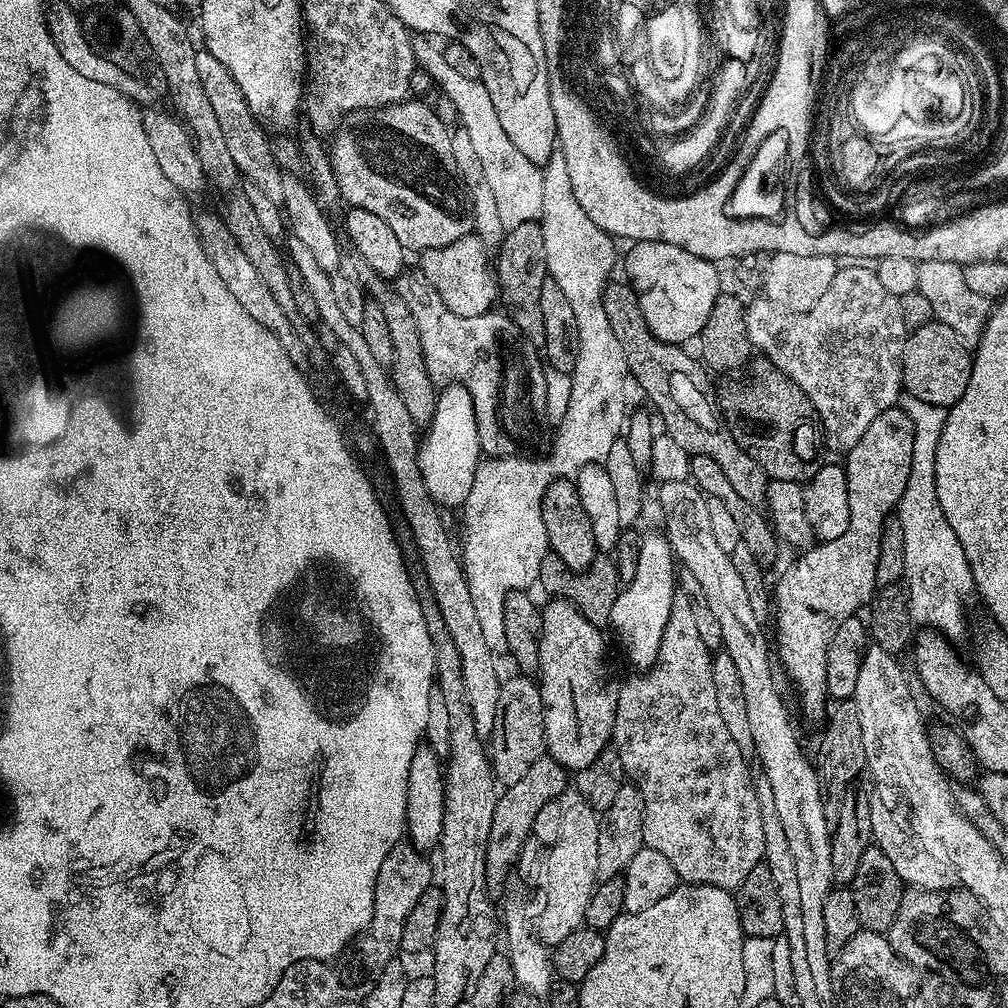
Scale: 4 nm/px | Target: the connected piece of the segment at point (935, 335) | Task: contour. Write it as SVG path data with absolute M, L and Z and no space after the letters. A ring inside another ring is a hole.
M933 322L911 329L902 358L903 391L914 398L922 398L922 402L947 410L960 401L962 394L966 394L972 373L972 357L973 353L960 341L958 334L950 330L950 326Z

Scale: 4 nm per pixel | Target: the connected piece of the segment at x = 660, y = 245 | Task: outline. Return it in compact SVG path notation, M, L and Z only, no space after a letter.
M637 240L631 245L628 257L623 257L622 268L628 271L627 283L638 294L638 302L642 306L642 314L646 314L646 326L662 342L667 344L687 345L687 340L695 341L706 325L706 320L713 309L715 300L722 293L720 272L713 261L698 258L698 254L690 254L690 250L682 250L682 246L662 242L661 240Z

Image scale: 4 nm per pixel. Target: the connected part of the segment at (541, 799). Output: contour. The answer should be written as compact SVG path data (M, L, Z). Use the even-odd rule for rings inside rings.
M545 754L538 758L538 762L534 762L534 766L530 766L530 770L526 770L523 778L518 778L518 782L507 785L497 795L494 822L490 822L490 838L486 842L486 882L489 893L499 893L502 888L500 876L507 877L513 871L514 862L518 860L523 844L532 835L538 809L546 806L548 800L563 797L567 784L569 787L569 773L553 756Z

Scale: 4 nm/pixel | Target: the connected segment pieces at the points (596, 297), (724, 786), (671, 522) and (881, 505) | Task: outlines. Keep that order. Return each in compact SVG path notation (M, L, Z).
M560 151L553 152L552 156L547 160L545 164L542 166L542 171L544 173L544 177L542 178L542 214L539 218L540 229L542 230L542 243L546 246L546 266L548 267L548 274L551 280L554 282L558 282L558 287L561 288L562 294L566 294L566 299L569 300L571 308L574 310L574 318L578 318L578 362L574 366L574 370L570 373L570 380L572 380L572 389L568 392L568 405L564 408L564 417L560 420L560 429L556 432L556 445L552 448L552 453L549 454L545 460L531 460L530 457L524 456L525 454L509 454L506 456L497 456L495 458L488 458L481 463L480 467L476 469L476 473L474 474L474 486L470 486L470 494L466 498L466 502L462 505L462 513L464 512L464 548L462 544L462 563L464 566L464 573L466 574L466 582L470 586L470 599L474 602L474 610L478 614L478 623L482 625L482 634L486 637L486 646L490 646L493 650L504 650L506 649L506 630L502 626L502 618L506 614L505 605L508 603L508 594L510 592L519 592L521 590L531 589L531 584L534 585L539 581L540 578L540 563L545 558L546 549L548 548L548 540L544 536L544 523L542 522L542 498L546 494L546 490L551 486L554 478L563 477L565 474L575 473L582 466L586 466L587 464L595 464L597 462L602 462L606 458L606 453L610 450L610 445L614 443L615 440L621 439L622 433L626 428L626 411L624 412L624 383L629 383L630 373L628 371L628 367L626 366L626 358L622 358L622 346L618 346L618 338L614 338L614 330L610 330L610 322L606 319L606 310L602 308L602 294L604 293L604 287L608 285L610 282L610 277L608 276L612 272L612 267L617 267L618 264L618 256L616 260L616 244L617 241L613 239L613 237L608 235L606 230L602 230L602 226L598 226L594 223L590 217L586 214L586 210L582 210L582 205L578 202L578 198L574 198L574 186L570 186L570 173L568 168L566 167L566 158L560 153Z
M683 594L677 595L670 614L670 622L664 631L664 641L660 647L658 658L651 668L641 671L639 674L632 674L636 676L630 677L625 684L623 681L619 685L620 693L616 703L616 717L614 718L611 743L622 758L622 766L627 779L635 784L636 789L644 799L644 821L642 822L644 847L653 848L666 854L666 858L670 858L674 870L685 884L709 884L710 886L735 890L740 887L746 874L750 874L750 870L754 870L754 866L758 866L763 861L762 810L758 806L753 773L748 773L748 764L744 761L745 749L740 748L738 742L734 742L734 738L730 738L730 730L726 730L726 722L722 722L722 714L718 711L718 697L714 694L712 657L713 653L706 646L706 642L702 642L702 637L698 634L698 625L694 622L694 610L688 597Z
M688 480L660 484L658 490L660 512L664 515L662 528L668 537L672 552L683 569L694 574L694 579L702 586L706 603L714 613L714 618L718 618L718 627L722 630L723 651L728 652L736 663L750 718L752 748L764 767L761 768L762 774L770 782L770 790L774 790L774 806L778 809L778 818L782 818L786 839L790 841L790 854L794 857L806 937L806 959L818 994L825 1002L831 1001L834 956L828 951L826 942L824 907L826 898L834 887L834 866L830 863L833 833L826 822L820 777L816 775L813 761L809 757L807 760L800 749L796 728L792 725L792 716L784 705L784 696L780 693L779 686L776 685L776 676L772 673L774 652L770 647L769 633L768 636L764 633L765 625L760 624L754 615L750 597L746 594L746 585L742 582L742 574L738 574L732 561L732 553L722 550L722 546L718 546L718 541L714 538L708 497L695 483Z
M900 406L882 410L882 414L870 422L866 434L858 438L858 443L842 460L850 498L850 526L846 526L846 534L842 534L842 538L817 542L811 548L801 551L797 555L800 557L774 584L774 648L778 653L779 665L781 662L800 691L801 710L812 720L823 721L830 704L826 686L826 650L830 650L830 642L834 642L834 634L838 634L838 626L842 626L846 618L857 615L861 611L859 608L864 603L865 607L877 591L876 563L884 526L890 514L895 513L902 492L906 490L906 482L910 482L910 462L914 462L914 422L910 422L910 414L906 414Z

